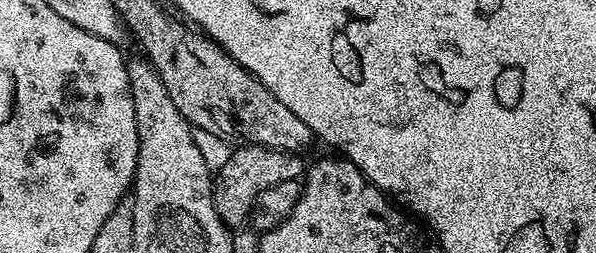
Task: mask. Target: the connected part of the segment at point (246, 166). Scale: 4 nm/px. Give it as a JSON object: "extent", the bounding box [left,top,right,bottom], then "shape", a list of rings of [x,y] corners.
{"extent":[214,143,305,228],"shape":[[[246,143],[236,147],[214,181],[214,202],[220,218],[231,228],[250,219],[263,191],[286,180],[300,179],[305,170],[300,155],[269,150],[263,146]]]}

